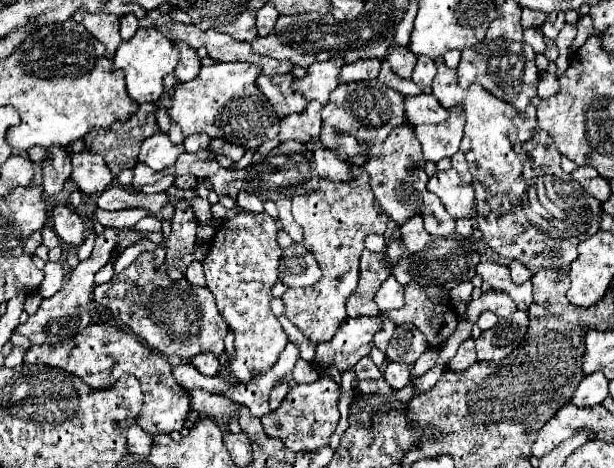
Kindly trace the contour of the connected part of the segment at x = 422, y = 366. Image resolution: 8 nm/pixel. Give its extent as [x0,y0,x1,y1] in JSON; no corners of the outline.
[411,347,439,378]

